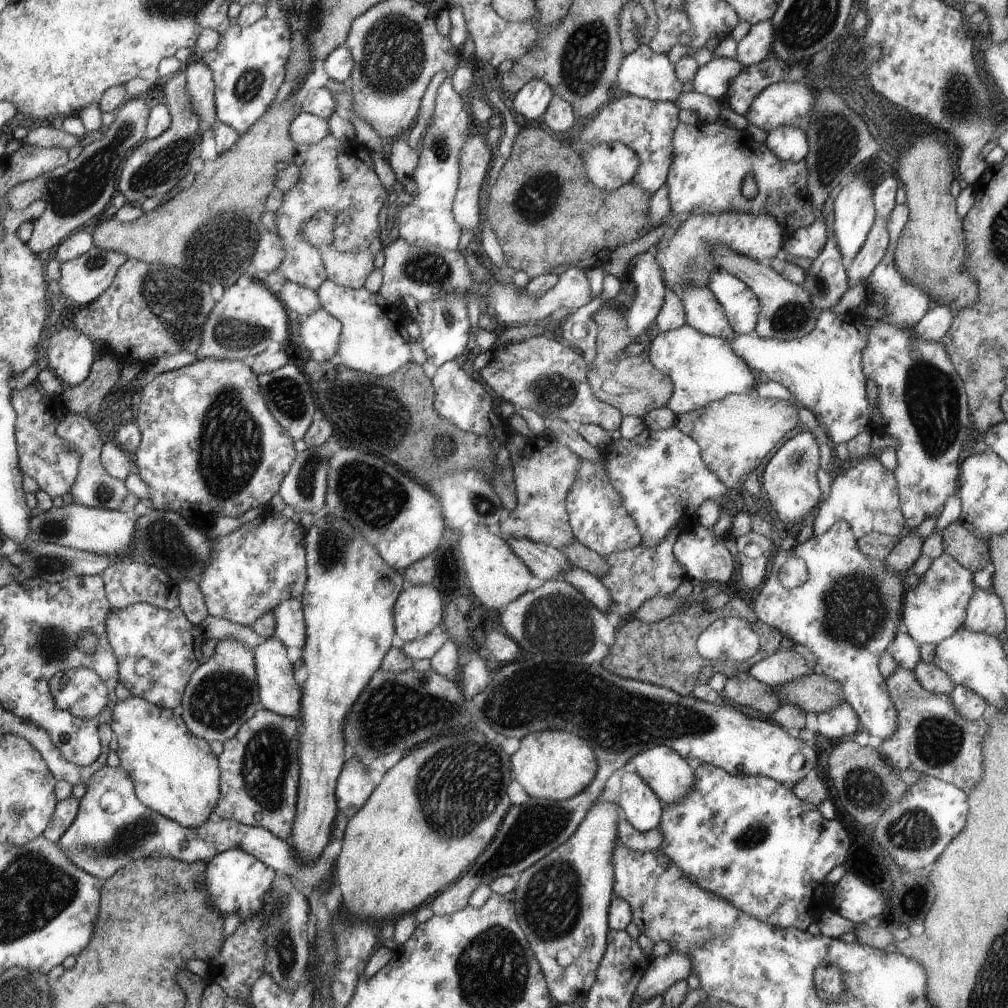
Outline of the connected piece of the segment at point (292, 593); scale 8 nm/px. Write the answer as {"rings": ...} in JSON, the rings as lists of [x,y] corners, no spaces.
{"rings":[[[262,514],[239,530],[211,540],[211,561],[200,579],[207,611],[213,617],[220,617],[237,625],[251,627],[265,613],[274,611],[283,601],[300,598],[308,584],[308,550],[305,548],[307,530],[286,517],[263,518]]]}

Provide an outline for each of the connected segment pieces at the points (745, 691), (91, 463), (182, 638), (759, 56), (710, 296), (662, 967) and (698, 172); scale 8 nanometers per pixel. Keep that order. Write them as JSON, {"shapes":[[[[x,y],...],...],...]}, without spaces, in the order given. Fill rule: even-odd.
{"shapes":[[[[749,671],[737,672],[734,676],[729,677],[722,695],[730,704],[735,706],[742,704],[762,714],[774,714],[782,704],[774,686],[759,681]]],[[[65,410],[65,416],[58,424],[55,432],[60,438],[67,440],[81,456],[79,473],[76,482],[72,485],[70,493],[79,505],[94,507],[95,509],[106,509],[109,511],[125,512],[123,505],[129,490],[123,480],[110,476],[101,463],[101,450],[106,439],[103,439],[97,426],[87,418],[78,416]]],[[[150,603],[111,610],[105,627],[109,643],[120,662],[120,681],[130,694],[154,706],[178,711],[193,672],[206,660],[200,652],[207,640],[203,628],[191,622],[179,606],[167,611]]],[[[770,19],[752,25],[748,34],[737,42],[737,56],[735,58],[743,64],[744,68],[758,64],[772,56],[774,39],[775,28]]],[[[708,287],[689,288],[683,293],[687,324],[698,332],[731,341],[735,332],[724,307]]],[[[672,950],[665,956],[655,957],[637,984],[634,999],[640,1006],[645,1000],[664,994],[673,984],[686,980],[693,968],[694,964],[686,953]]],[[[699,121],[695,126],[680,122],[673,134],[673,161],[665,182],[669,188],[671,215],[675,221],[684,222],[687,218],[710,213],[739,212],[753,215],[768,215],[787,226],[787,231],[798,227],[809,227],[815,222],[814,208],[807,188],[809,168],[805,159],[790,162],[782,160],[766,146],[765,143],[754,141],[747,130],[730,127],[726,122]],[[752,172],[759,188],[754,199],[748,199],[740,190],[742,179]]]]}

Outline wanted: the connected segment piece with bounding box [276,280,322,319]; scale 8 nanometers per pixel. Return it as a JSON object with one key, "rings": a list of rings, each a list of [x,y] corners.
{"rings":[[[284,280],[276,295],[285,302],[290,312],[295,314],[298,319],[305,318],[322,308],[317,290],[290,281]]]}

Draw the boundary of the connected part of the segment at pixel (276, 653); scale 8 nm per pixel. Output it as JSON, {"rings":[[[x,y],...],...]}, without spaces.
{"rings":[[[276,638],[265,639],[264,643],[259,644],[253,652],[257,667],[257,684],[263,708],[283,717],[300,719],[303,694],[300,694],[300,686],[294,680],[294,668],[292,668],[292,662],[286,658],[285,645]]]}

